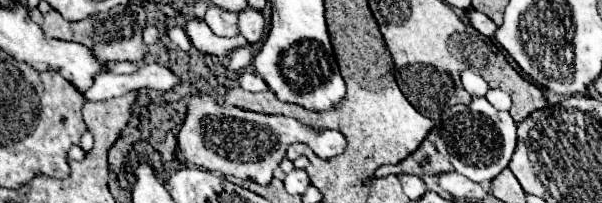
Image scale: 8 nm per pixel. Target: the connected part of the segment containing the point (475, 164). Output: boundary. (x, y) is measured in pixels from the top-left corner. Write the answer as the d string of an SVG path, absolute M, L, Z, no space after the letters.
M485 97L473 99L471 105L453 105L441 117L437 151L449 159L453 169L475 183L495 179L511 161L517 145L515 121L507 111L495 109Z

